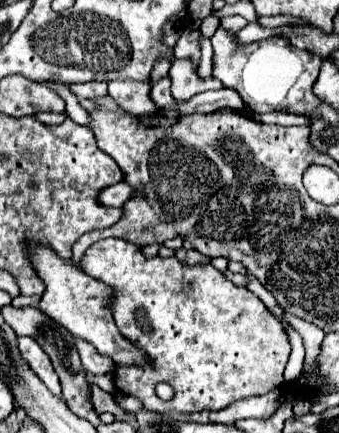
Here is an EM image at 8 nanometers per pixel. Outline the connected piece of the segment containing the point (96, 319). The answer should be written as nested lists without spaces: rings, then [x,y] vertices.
[[[32,245],[30,257],[32,257],[32,265],[34,265],[36,273],[46,283],[46,293],[42,295],[42,301],[38,307],[48,317],[54,317],[54,321],[64,325],[74,337],[80,337],[80,339],[92,343],[98,349],[98,353],[108,355],[110,359],[114,359],[116,365],[142,365],[142,363],[146,363],[144,353],[140,349],[132,347],[130,341],[126,341],[118,333],[118,327],[114,323],[112,309],[110,309],[110,305],[112,305],[110,301],[112,301],[114,291],[106,283],[82,273],[80,269],[74,269],[72,261],[58,259],[46,247]]]

